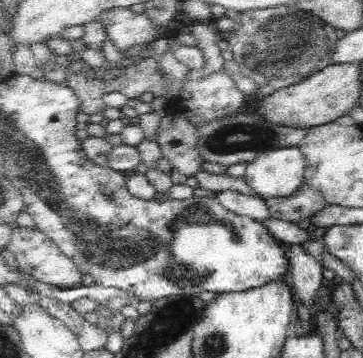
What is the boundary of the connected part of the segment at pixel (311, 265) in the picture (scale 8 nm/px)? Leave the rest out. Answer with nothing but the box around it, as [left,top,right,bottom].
[287,244,324,309]

